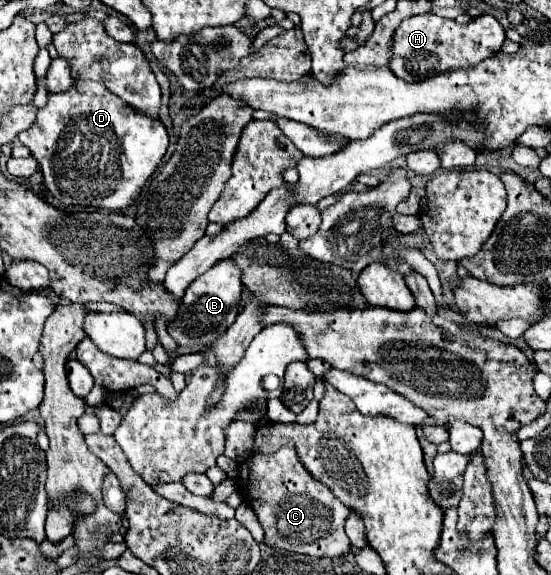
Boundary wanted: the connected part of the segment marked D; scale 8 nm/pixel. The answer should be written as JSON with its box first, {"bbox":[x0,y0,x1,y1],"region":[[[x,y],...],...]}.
{"bbox":[19,79,169,211],"region":[[[77,79],[63,93],[49,93],[47,105],[39,109],[37,121],[27,131],[19,133],[19,141],[37,159],[45,177],[45,187],[55,199],[63,205],[93,205],[105,211],[123,211],[133,205],[169,147],[169,135],[161,121],[131,111],[123,99],[107,91],[103,81],[83,79]]]}

